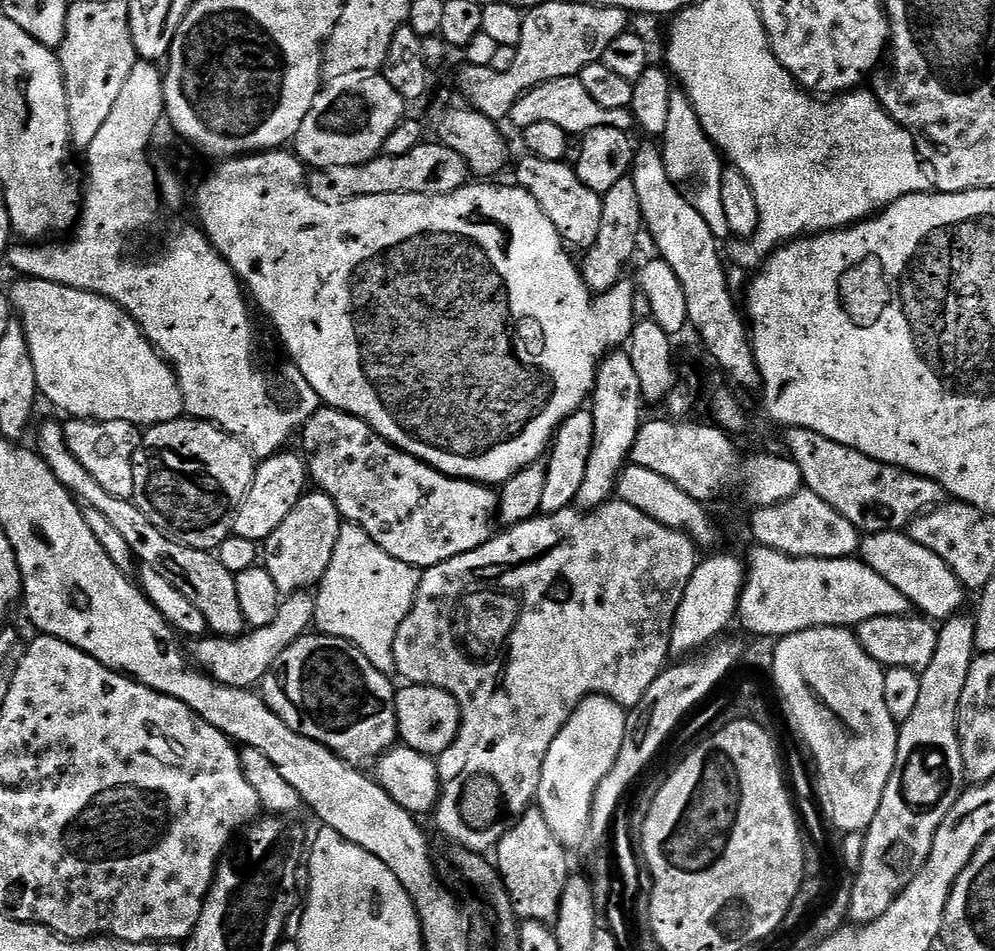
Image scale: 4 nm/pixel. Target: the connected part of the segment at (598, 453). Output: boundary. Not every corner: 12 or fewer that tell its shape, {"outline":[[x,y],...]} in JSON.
{"outline":[[627,351],[600,361],[575,503],[613,499],[645,411]]}

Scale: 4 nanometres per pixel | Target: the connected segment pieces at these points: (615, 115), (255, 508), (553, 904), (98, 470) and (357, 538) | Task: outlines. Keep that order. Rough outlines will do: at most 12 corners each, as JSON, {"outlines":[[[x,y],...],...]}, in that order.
{"outlines":[[[579,76],[523,92],[516,130],[550,122],[569,134],[633,127],[627,108],[598,106]],[[303,455],[261,459],[232,535],[263,542],[310,484]],[[539,807],[494,850],[512,911],[551,925],[569,849]],[[69,419],[66,446],[98,486],[132,500],[142,432]],[[341,523],[315,631],[395,677],[418,569]]]}

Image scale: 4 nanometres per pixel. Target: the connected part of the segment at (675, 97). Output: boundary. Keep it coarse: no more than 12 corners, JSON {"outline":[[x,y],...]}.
{"outline":[[683,90],[670,94],[658,147],[668,179],[684,188],[718,241],[726,164]]}

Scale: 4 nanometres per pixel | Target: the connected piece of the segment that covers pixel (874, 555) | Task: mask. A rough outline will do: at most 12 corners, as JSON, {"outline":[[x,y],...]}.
{"outline":[[903,531],[865,535],[858,556],[917,613],[943,622],[966,589]]}

